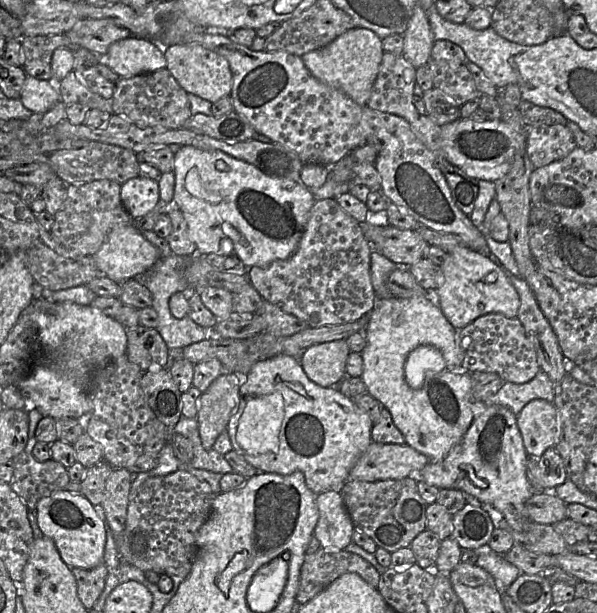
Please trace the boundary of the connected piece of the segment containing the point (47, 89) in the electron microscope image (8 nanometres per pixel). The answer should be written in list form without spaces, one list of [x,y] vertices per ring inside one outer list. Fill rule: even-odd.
[[[27,76],[20,100],[33,114],[45,113],[59,102],[58,87],[51,81]]]

